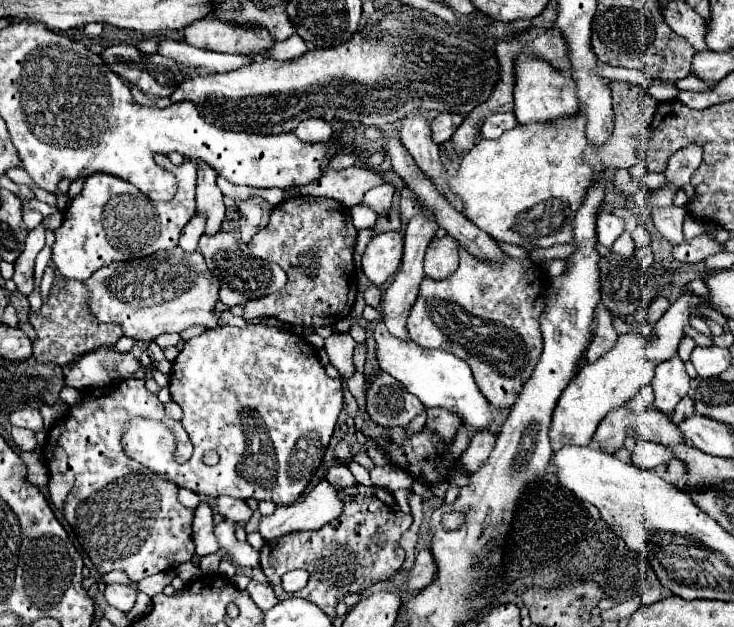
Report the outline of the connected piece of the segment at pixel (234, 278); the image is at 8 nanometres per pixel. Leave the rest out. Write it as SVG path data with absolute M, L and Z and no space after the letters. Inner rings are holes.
M220 231L214 237L204 235L200 239L200 251L202 251L202 255L206 259L206 265L212 271L212 275L216 275L220 279L220 301L226 307L246 305L252 299L260 299L264 295L280 291L286 283L286 273L276 263L256 259L250 253L248 245L242 243L240 239L232 237L230 233Z

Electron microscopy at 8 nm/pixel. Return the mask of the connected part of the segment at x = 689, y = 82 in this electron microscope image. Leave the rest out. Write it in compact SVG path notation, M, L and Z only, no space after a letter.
M688 75L688 77L684 77L684 79L678 79L674 85L676 85L678 89L690 89L690 91L696 91L696 89L712 89L714 83L700 83L696 77L692 79L692 77Z

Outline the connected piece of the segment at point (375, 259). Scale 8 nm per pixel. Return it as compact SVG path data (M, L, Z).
M380 233L370 239L362 255L362 271L376 285L384 285L400 267L402 261L400 233Z

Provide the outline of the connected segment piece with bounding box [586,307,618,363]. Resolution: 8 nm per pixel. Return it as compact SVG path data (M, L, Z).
M598 307L596 313L596 333L594 339L586 351L586 357L590 363L600 359L606 351L610 351L618 341L616 331L612 329L612 313L606 307Z

